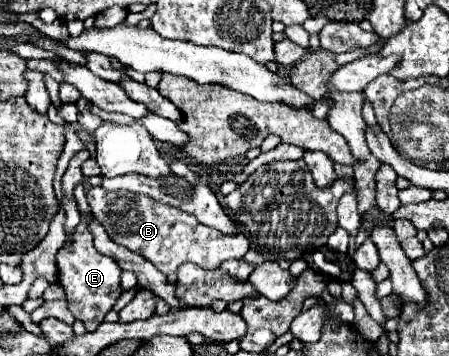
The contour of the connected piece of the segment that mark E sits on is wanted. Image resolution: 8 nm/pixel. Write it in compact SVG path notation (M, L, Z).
M84 222L78 224L74 232L74 242L70 246L64 246L56 254L56 260L58 260L58 282L66 292L72 316L84 322L86 332L94 332L98 324L104 322L104 316L114 308L116 300L124 292L120 286L120 274L122 274L120 266L112 258L96 252L92 242L92 232L88 232L88 224Z

